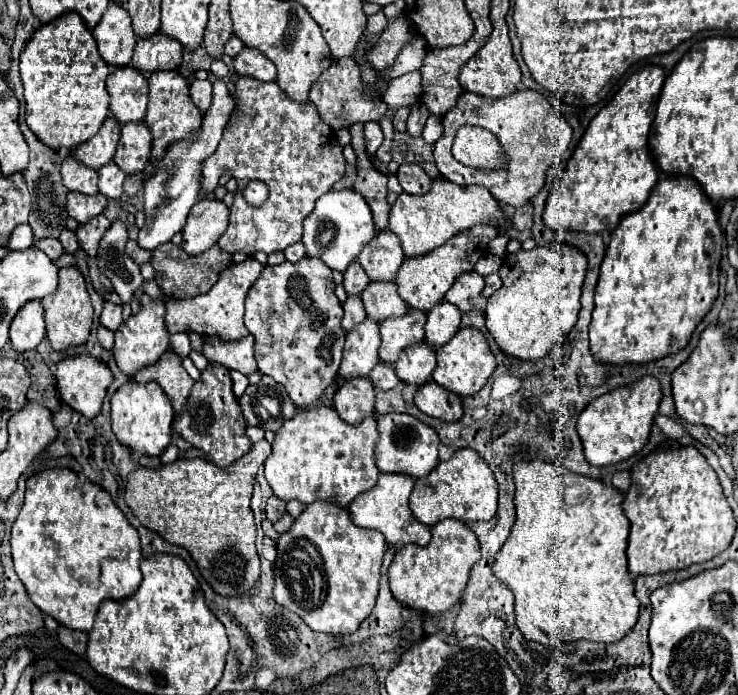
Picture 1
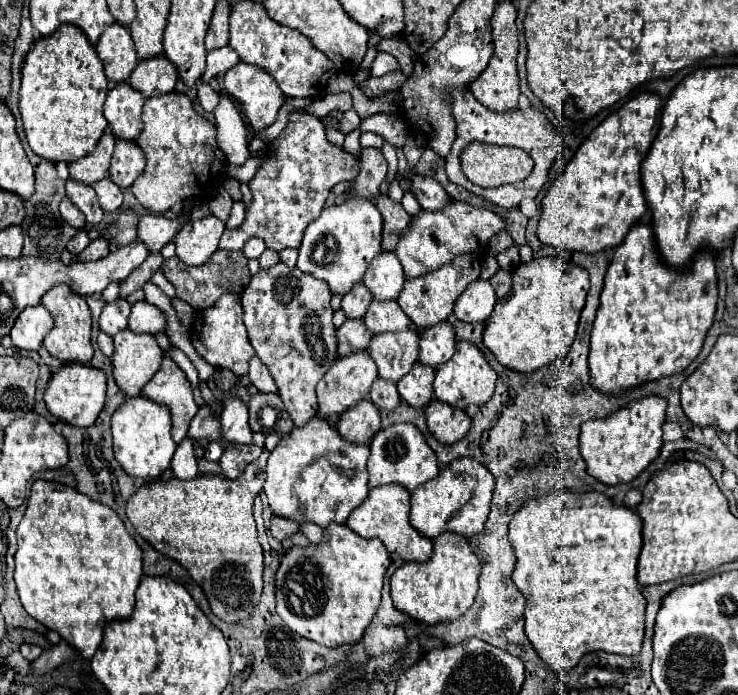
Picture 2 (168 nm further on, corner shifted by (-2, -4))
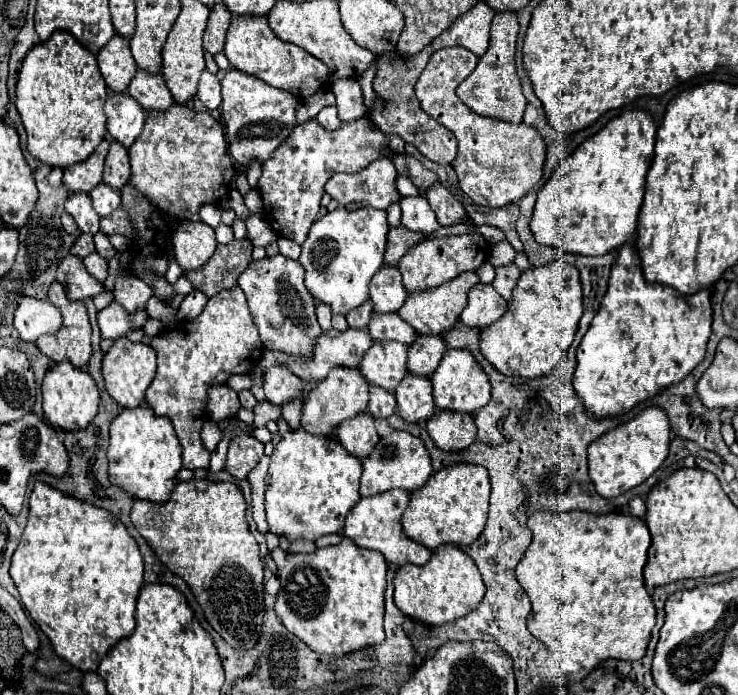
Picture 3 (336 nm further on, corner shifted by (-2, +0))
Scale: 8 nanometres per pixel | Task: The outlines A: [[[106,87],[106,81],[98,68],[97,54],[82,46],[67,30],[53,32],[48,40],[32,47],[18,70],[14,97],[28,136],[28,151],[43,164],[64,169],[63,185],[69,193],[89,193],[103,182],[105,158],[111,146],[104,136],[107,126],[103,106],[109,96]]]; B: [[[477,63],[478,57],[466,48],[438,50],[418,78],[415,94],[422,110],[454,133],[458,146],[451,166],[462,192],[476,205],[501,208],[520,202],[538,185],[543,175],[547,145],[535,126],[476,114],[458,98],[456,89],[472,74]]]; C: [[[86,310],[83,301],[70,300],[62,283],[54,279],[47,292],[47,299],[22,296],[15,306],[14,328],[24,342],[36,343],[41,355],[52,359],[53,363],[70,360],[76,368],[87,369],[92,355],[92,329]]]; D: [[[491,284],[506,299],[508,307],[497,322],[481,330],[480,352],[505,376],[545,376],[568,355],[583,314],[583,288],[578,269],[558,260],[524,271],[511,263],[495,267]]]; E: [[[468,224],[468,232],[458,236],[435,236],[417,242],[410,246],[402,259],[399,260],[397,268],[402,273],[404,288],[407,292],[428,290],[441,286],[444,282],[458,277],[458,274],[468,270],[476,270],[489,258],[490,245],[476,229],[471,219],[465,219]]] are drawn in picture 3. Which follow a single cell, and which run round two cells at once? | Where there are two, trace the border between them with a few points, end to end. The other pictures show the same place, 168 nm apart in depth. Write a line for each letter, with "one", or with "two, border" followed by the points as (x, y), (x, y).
A: two, border (104, 140), (87, 157), (72, 163), (64, 169)
B: one
C: two, border (46, 299), (59, 310), (61, 326), (52, 333), (41, 335), (35, 342)
D: two, border (521, 271), (515, 286), (508, 301)
E: one

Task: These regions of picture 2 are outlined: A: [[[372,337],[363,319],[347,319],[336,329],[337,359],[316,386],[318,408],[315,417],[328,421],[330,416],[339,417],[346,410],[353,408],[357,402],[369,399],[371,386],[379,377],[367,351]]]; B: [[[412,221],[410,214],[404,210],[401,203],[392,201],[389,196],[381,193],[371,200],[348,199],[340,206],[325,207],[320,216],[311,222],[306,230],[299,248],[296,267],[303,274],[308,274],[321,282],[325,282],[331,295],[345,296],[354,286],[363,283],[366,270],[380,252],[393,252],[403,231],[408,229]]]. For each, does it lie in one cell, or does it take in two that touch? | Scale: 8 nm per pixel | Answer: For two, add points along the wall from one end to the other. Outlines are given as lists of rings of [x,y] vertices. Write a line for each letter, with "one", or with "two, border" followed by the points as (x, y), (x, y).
A: two, border (366, 351), (353, 351), (337, 359)
B: two, border (371, 200), (383, 219), (380, 244), (383, 250)

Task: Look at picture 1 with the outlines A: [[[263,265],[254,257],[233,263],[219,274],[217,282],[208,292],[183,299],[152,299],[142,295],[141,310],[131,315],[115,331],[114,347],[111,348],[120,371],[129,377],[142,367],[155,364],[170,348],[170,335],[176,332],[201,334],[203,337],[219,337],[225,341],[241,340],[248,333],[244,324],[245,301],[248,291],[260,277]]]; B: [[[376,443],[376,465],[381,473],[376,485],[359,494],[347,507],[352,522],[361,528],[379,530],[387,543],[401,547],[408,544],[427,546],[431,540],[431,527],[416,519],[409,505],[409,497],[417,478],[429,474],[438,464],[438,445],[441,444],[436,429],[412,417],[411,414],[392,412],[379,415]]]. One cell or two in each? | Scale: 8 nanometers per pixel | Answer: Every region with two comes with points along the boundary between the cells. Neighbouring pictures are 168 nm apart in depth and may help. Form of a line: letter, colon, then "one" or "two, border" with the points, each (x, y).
A: two, border (167, 299), (165, 301), (164, 325), (170, 334)
B: two, border (381, 473), (406, 473), (415, 479)

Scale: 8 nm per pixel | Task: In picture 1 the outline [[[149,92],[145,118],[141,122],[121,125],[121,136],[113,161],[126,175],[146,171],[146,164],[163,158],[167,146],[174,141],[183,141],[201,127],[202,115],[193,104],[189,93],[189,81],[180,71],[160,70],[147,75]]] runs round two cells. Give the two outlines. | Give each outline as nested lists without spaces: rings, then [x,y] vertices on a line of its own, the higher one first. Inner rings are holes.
[[[160,70],[147,75],[149,92],[148,106],[143,121],[152,134],[151,162],[163,158],[167,146],[174,141],[183,141],[189,135],[196,133],[201,127],[202,115],[196,104],[193,104],[189,93],[189,81],[180,71]]]
[[[144,121],[121,125],[121,136],[113,161],[117,166],[120,166],[121,171],[124,171],[126,175],[148,170],[146,164],[151,164],[152,139],[150,129]]]

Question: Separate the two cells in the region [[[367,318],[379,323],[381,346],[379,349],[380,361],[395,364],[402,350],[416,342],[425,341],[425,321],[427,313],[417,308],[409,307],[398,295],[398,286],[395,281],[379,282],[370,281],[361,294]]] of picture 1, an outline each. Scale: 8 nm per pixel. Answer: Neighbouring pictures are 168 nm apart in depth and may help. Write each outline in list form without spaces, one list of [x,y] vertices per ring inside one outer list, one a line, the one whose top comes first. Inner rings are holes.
[[[370,281],[361,294],[367,318],[378,323],[386,318],[399,317],[408,311],[408,305],[398,295],[395,281]]]
[[[408,307],[408,311],[399,317],[386,318],[379,323],[381,346],[380,361],[395,364],[402,350],[416,342],[425,341],[425,321],[427,313]]]

